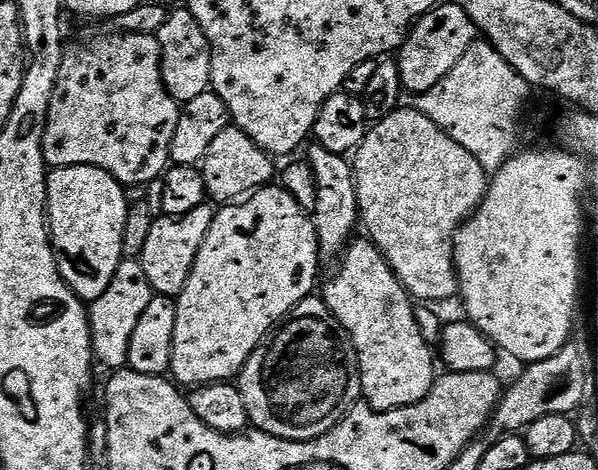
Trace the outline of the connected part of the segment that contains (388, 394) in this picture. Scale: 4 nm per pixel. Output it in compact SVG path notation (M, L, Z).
M360 238L349 243L348 250L338 263L340 272L325 285L322 298L330 313L338 317L338 321L352 338L360 362L360 393L363 402L376 411L393 411L414 405L428 396L438 378L438 370L432 364L433 348L422 337L422 333L418 333L416 307L412 296L398 281L394 269L390 269L386 257L382 257L371 239Z

